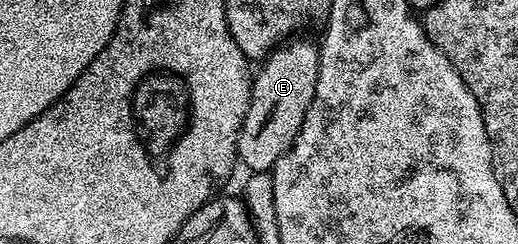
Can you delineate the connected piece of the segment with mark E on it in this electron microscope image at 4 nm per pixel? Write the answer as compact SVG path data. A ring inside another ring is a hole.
M295 36L290 40L284 41L282 44L275 47L266 58L262 59L260 68L258 67L257 73L254 75L251 84L251 99L249 100L249 112L245 112L245 124L241 124L241 132L239 133L239 144L237 147L237 158L240 163L243 162L248 167L248 171L272 171L275 169L277 160L281 160L281 156L285 156L285 152L293 144L293 140L297 136L297 132L301 132L301 124L305 120L305 112L309 112L311 101L313 100L313 92L317 88L317 76L319 75L319 48L313 41L306 42L305 39L299 38L303 36Z

